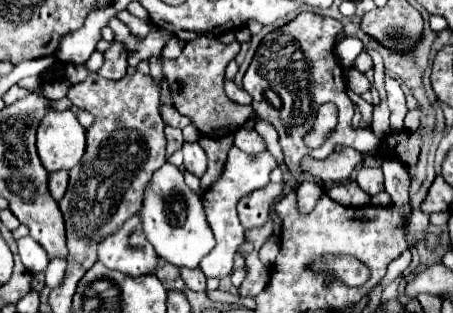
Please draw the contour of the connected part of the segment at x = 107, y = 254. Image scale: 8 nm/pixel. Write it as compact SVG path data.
M132 216L124 222L122 230L106 236L98 246L98 260L110 268L130 276L154 272L158 256L146 236L142 234L140 218Z

